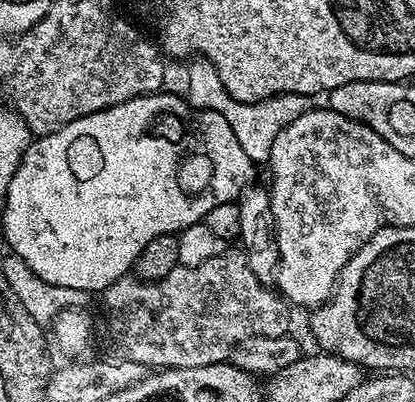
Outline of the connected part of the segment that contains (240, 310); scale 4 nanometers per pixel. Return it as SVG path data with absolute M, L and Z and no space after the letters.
M240 248L224 250L222 256L214 256L214 260L206 260L206 264L176 266L174 272L170 272L170 276L162 276L160 282L141 282L135 276L119 278L114 280L114 284L110 284L102 291L102 298L104 298L104 314L108 317L108 326L112 329L113 336L120 341L119 357L142 364L145 368L177 370L178 368L202 368L210 364L227 362L234 344L240 344L242 340L246 340L250 336L282 336L289 333L290 330L290 327L288 327L288 314L284 311L284 306L286 307L285 299L271 285L260 282L258 276L254 276L254 271L250 269L250 264L246 260L244 251Z

